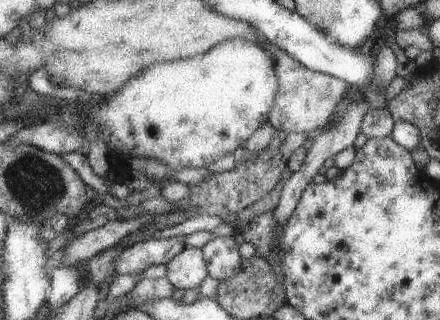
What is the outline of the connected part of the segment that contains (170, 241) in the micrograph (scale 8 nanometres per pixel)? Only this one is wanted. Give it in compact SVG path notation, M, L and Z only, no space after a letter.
M179 235L135 243L120 254L116 275L139 275L151 265L166 265L187 246L185 237Z

